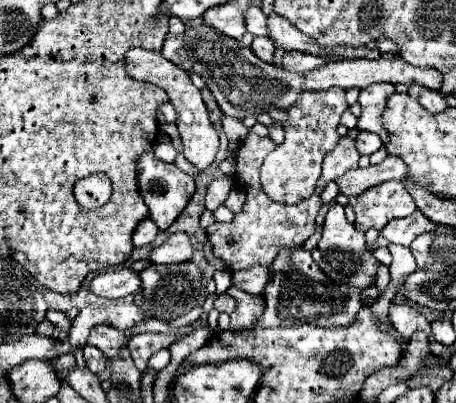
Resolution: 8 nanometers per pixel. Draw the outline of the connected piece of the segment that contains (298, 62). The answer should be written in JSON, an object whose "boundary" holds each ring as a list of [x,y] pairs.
{"boundary":[[[284,53],[284,69],[296,71],[296,73],[306,73],[312,69],[318,69],[324,63],[330,63],[332,59],[322,59],[310,53]]]}

